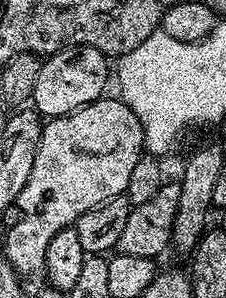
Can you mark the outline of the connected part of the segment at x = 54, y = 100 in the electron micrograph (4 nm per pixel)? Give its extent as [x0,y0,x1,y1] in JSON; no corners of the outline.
[32,46,107,119]

